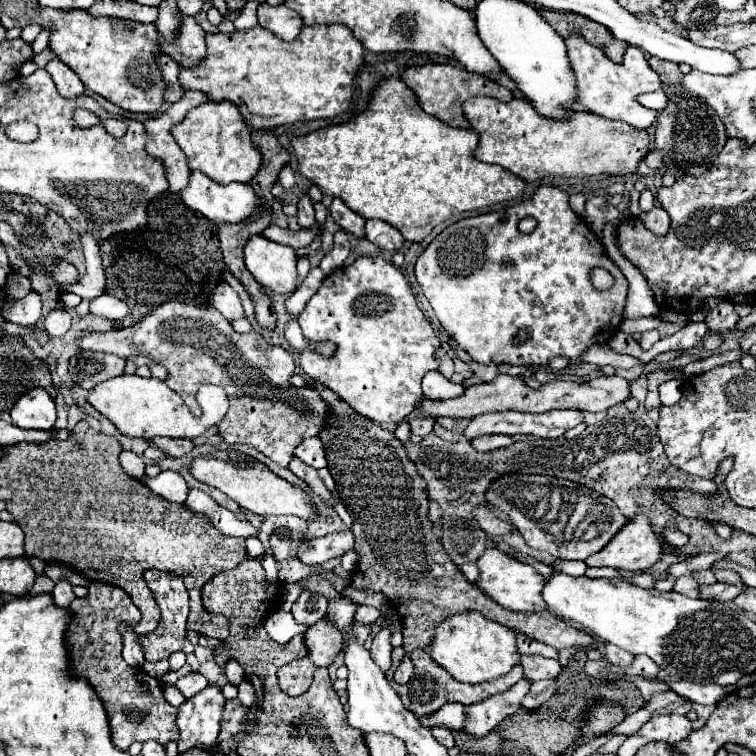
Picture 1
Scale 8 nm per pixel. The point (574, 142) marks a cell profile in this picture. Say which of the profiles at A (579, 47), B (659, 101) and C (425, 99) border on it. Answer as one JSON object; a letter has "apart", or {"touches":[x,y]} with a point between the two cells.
{"A":{"touches":[615,119]},"B":"apart","C":{"touches":[479,96]}}

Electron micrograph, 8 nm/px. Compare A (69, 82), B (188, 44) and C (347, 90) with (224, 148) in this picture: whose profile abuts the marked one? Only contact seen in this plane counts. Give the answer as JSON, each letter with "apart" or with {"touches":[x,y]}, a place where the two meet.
{"A":"apart","B":"apart","C":{"touches":[238,110]}}

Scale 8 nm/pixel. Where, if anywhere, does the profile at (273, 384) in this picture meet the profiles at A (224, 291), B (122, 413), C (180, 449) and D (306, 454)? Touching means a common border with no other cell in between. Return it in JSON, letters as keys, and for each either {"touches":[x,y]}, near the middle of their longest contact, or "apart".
{"A":{"touches":[220,313]},"B":{"touches":[181,399]},"C":"apart","D":{"touches":[302,441]}}

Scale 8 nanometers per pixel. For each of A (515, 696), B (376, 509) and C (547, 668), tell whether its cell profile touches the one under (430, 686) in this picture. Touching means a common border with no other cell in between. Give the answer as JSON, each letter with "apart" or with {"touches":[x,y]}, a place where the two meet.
{"A":{"touches":[496,693]},"B":{"touches":[417,648]},"C":{"touches":[522,669]}}

